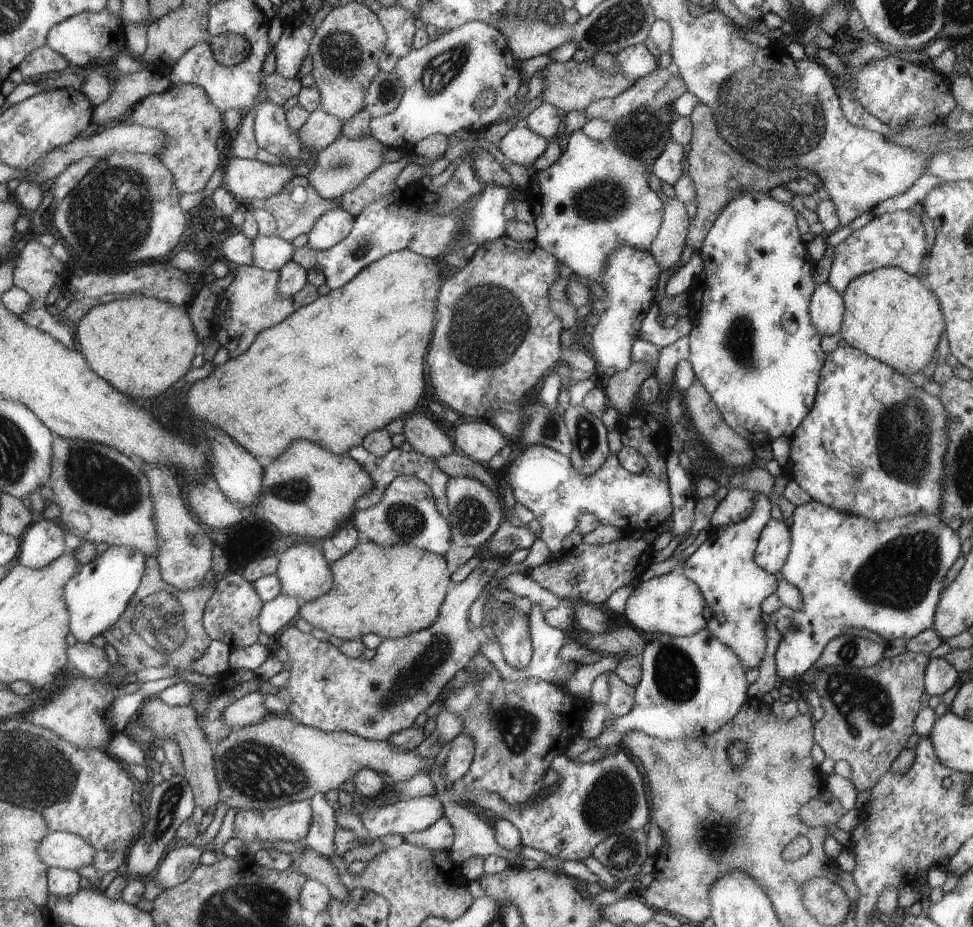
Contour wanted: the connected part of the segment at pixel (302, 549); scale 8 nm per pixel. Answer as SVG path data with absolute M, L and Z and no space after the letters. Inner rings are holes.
M299 542L276 554L276 556L279 565L275 575L280 579L282 593L298 597L306 602L325 595L333 587L334 575L329 567L330 562L326 560L324 553L315 546L310 546L306 542Z

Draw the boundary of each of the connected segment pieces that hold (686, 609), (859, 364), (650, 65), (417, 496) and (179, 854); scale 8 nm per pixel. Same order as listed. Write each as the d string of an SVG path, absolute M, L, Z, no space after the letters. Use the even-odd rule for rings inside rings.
M675 572L640 581L626 601L622 614L625 622L632 628L659 635L669 634L673 637L687 637L705 628L704 617L706 601L701 590L693 580L684 574Z
M846 345L827 354L816 402L789 438L792 447L784 470L814 501L840 512L876 522L907 515L942 517L948 436L949 412L938 395L924 391L891 365Z
M644 43L626 47L615 53L619 69L629 81L637 81L640 77L650 74L659 65Z
M402 475L394 479L380 502L355 512L353 521L364 541L383 545L406 543L441 555L452 547L449 521L438 512L432 489L416 477Z
M192 844L182 845L168 852L156 868L156 876L164 889L175 887L190 878L190 875L200 865L200 855L206 848Z

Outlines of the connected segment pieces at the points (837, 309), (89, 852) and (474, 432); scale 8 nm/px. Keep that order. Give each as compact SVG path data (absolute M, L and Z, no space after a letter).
M828 282L817 285L810 303L810 316L821 336L839 336L844 314L845 301L842 293Z
M50 831L41 842L37 844L37 855L49 868L77 871L84 864L93 864L94 854L98 852L85 838L74 833L64 831Z
M478 418L478 422L455 424L453 443L456 451L480 464L486 464L494 454L500 453L508 444L506 439L488 422L482 422L482 418Z

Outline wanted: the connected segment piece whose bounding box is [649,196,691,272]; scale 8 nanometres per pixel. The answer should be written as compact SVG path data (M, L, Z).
M664 198L664 220L662 228L654 239L649 252L657 259L662 272L678 264L682 250L686 248L686 234L689 234L686 205L675 198Z

